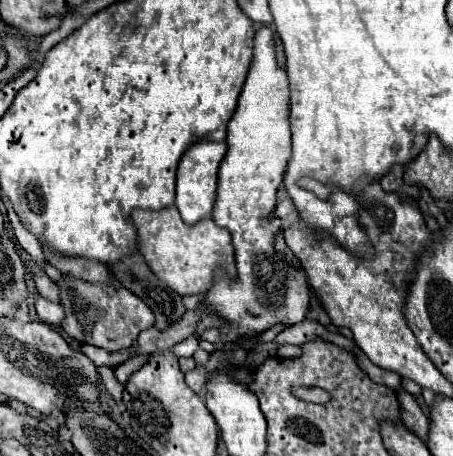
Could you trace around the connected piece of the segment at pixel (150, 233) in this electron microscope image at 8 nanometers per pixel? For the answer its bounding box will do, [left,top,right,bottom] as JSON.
[132,206,234,296]

